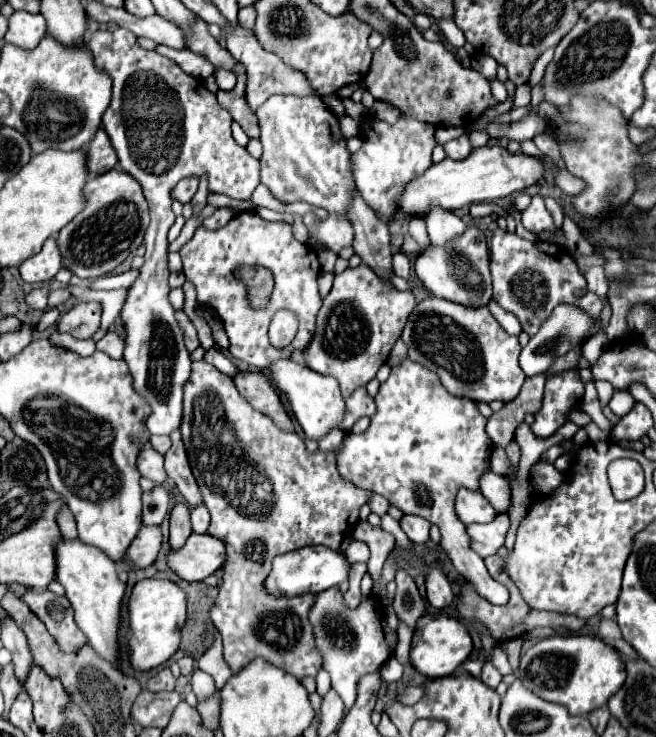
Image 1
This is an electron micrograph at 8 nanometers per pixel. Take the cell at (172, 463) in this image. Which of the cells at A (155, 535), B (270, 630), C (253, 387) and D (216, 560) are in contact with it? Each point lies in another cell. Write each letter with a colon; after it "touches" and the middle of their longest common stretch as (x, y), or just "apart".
A: apart
B: touches (190, 466)
C: apart
D: apart

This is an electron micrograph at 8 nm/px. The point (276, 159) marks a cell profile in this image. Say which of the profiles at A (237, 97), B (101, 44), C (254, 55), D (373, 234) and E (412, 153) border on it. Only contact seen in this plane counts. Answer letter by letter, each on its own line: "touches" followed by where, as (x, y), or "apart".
A: touches (257, 124)
B: touches (259, 171)
C: touches (287, 94)
D: touches (351, 204)
E: touches (353, 175)

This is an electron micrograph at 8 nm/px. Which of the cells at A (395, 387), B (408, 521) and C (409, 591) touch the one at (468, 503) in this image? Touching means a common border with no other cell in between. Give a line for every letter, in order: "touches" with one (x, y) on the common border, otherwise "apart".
A: touches (454, 501)
B: apart
C: apart

